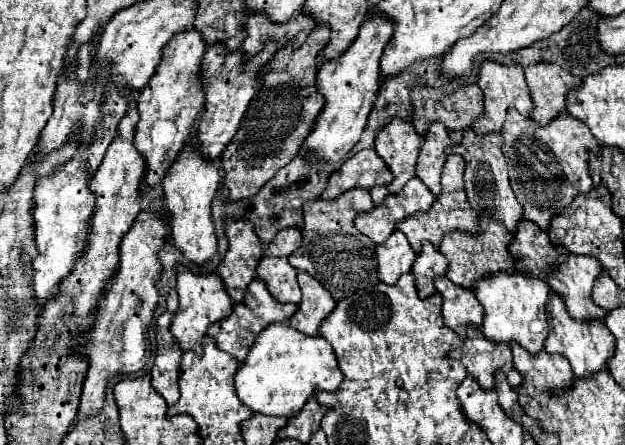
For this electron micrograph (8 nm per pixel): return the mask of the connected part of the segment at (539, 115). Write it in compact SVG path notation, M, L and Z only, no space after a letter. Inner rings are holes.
M554 64L530 66L524 70L524 74L530 88L530 96L536 104L532 118L540 126L546 126L560 114L566 114L568 94L582 86L580 78L566 74L566 70Z

